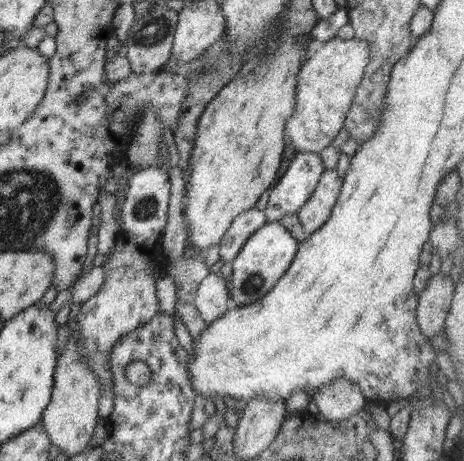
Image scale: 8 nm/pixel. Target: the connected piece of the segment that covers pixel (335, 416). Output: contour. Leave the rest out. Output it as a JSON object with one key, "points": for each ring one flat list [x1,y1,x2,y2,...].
{"points":[[337,378,318,387,312,399,323,416,333,422,346,420,356,414,367,401,361,388,345,378]]}

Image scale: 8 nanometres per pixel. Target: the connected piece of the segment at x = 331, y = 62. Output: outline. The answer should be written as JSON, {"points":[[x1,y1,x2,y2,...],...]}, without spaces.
{"points":[[335,37,324,42,322,48,302,64,297,76,295,109,286,120,285,130,297,151,319,153,338,136,369,64,369,56,366,41]]}

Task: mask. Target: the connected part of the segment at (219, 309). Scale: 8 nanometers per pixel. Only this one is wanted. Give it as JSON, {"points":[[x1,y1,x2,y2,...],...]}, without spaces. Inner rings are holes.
{"points":[[212,273,203,278,198,285,192,304,208,324,220,318,228,310,228,300,226,280,220,273]]}

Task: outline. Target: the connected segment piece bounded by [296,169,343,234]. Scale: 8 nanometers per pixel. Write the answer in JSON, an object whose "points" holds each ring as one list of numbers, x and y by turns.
{"points":[[336,169,325,170,322,173,314,192,296,212,306,234,313,233,326,222,340,194,342,183,343,179]]}

